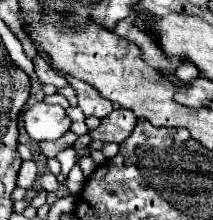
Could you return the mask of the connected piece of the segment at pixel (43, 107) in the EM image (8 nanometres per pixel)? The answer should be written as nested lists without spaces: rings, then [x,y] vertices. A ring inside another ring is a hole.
[[[40,101],[24,113],[24,129],[34,141],[58,139],[70,129],[70,117],[60,105]]]

